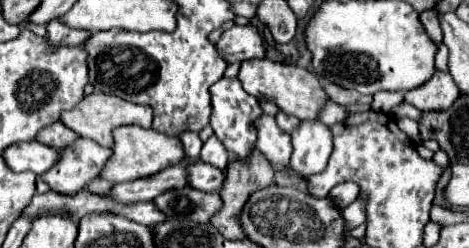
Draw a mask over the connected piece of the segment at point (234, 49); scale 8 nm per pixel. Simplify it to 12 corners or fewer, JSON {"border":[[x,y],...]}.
{"border":[[257,27],[223,31],[215,49],[227,63],[265,57]]}

